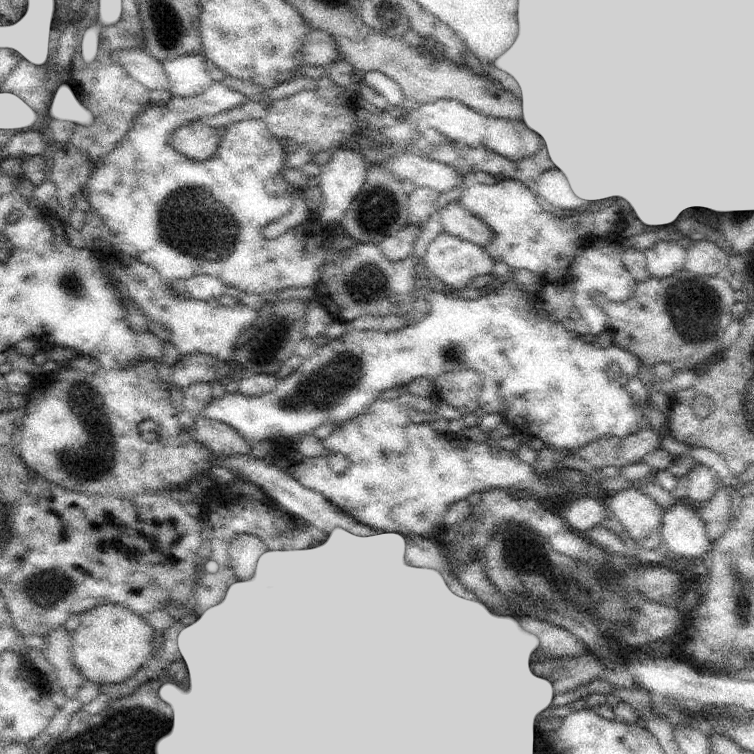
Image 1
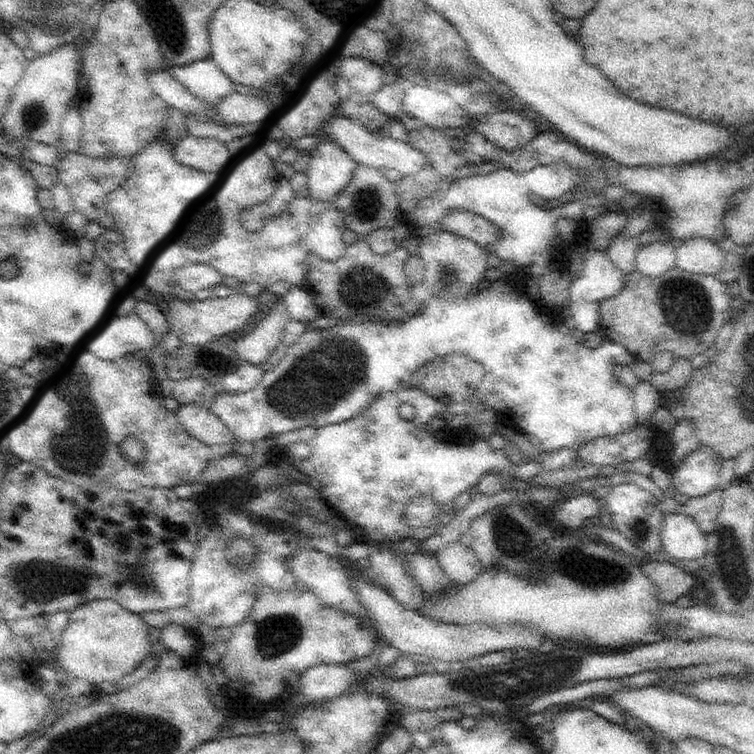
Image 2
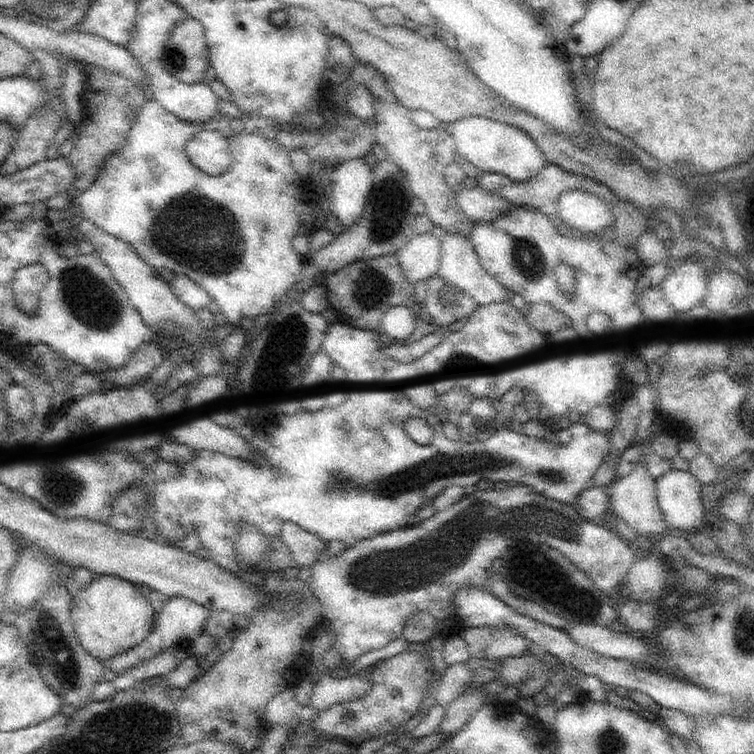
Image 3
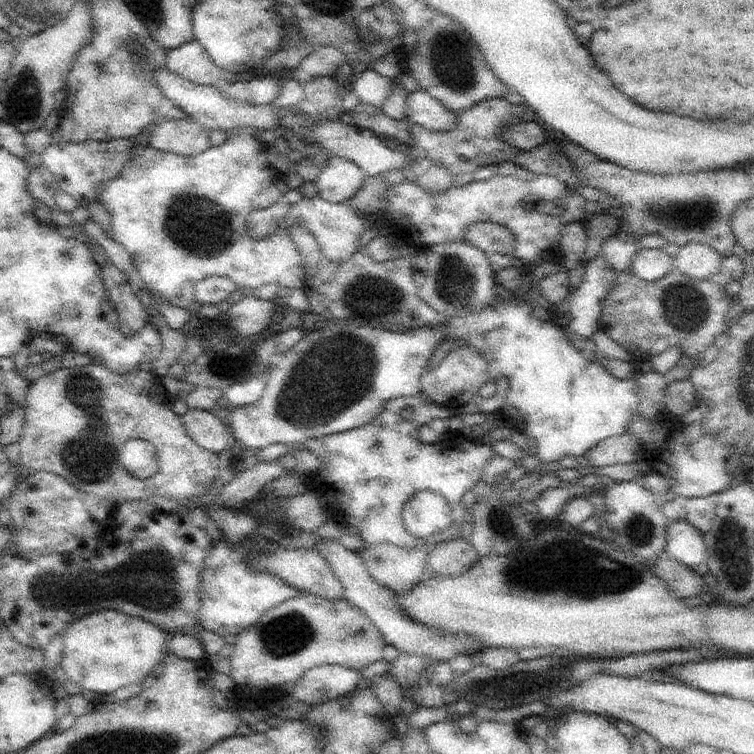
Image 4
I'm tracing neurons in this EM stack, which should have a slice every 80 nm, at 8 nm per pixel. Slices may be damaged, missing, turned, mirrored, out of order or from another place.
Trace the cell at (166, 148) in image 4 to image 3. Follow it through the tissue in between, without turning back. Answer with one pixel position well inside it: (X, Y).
(209, 151)

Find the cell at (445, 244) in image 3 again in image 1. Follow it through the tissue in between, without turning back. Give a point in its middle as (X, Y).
(456, 262)

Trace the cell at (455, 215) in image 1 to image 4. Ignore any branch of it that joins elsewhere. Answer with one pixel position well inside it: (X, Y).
(491, 238)

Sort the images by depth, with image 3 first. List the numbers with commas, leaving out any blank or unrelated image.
3, 1, 2, 4

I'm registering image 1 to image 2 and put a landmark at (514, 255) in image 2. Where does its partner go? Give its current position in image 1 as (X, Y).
(519, 259)

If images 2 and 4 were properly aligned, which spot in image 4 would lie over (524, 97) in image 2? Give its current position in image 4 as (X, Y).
(534, 106)

